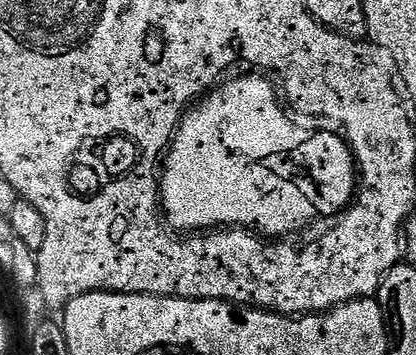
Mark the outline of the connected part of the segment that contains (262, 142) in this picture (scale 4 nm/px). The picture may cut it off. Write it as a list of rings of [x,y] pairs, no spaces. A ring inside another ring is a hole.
[[[261,74],[253,75],[257,76],[241,76],[238,80],[226,79],[224,82],[218,83],[208,95],[196,101],[186,111],[181,118],[180,124],[177,125],[176,132],[173,133],[172,141],[163,156],[163,167],[159,172],[159,203],[169,227],[178,233],[200,234],[206,230],[228,229],[230,226],[240,226],[246,230],[252,230],[262,238],[289,238],[292,237],[292,232],[299,231],[308,220],[315,219],[317,212],[322,212],[325,216],[334,215],[333,217],[336,217],[353,202],[359,173],[355,167],[353,153],[350,152],[348,143],[338,133],[337,137],[333,132],[313,132],[308,136],[299,125],[292,124],[289,121],[290,113],[286,111],[282,101],[279,99],[279,92],[274,81]]]

